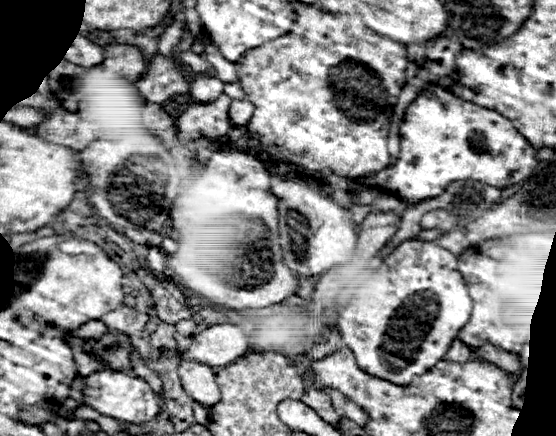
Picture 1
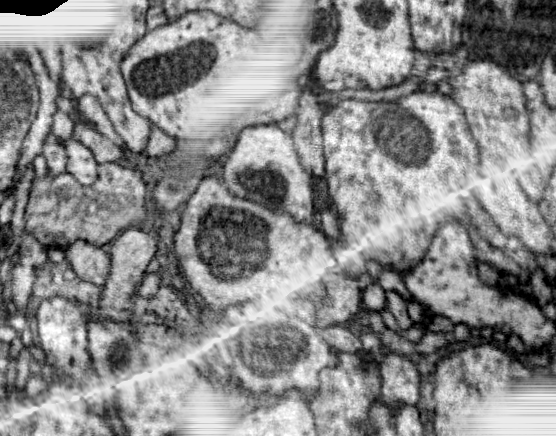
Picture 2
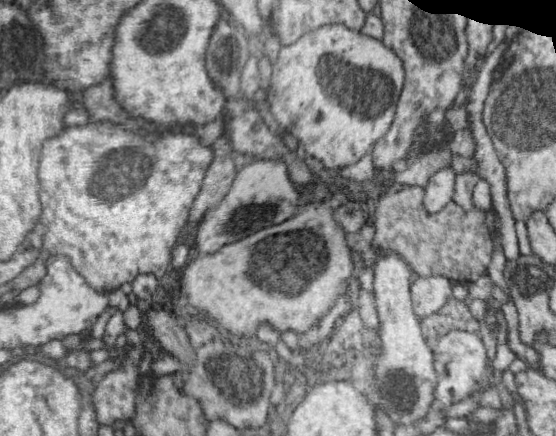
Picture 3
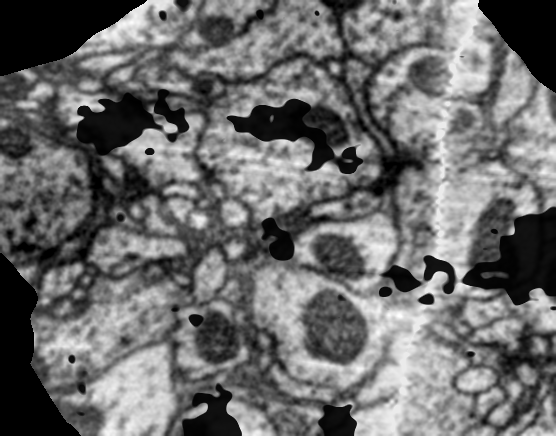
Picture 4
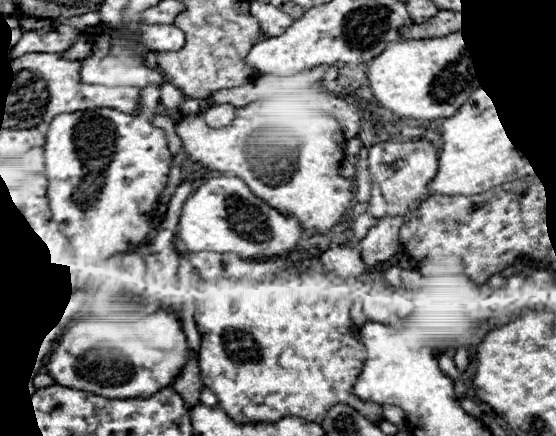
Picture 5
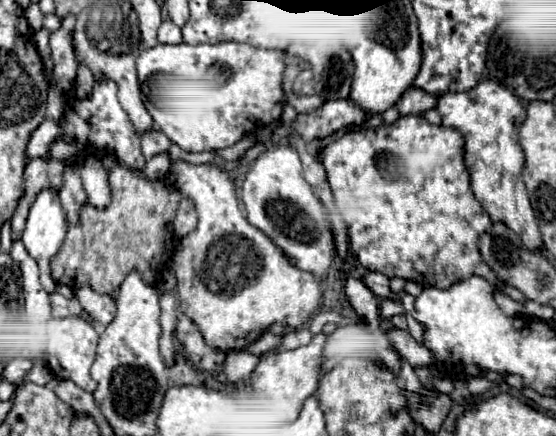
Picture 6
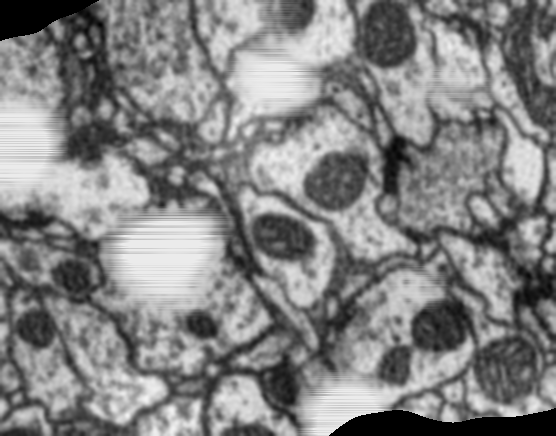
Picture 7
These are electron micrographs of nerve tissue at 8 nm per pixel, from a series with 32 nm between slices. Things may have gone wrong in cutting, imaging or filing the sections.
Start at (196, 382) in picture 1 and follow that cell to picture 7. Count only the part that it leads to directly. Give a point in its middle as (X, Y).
(446, 107)

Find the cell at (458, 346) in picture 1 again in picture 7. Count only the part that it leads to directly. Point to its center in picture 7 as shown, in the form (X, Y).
(453, 390)

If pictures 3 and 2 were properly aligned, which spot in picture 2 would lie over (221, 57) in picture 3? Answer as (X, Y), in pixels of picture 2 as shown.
(323, 31)

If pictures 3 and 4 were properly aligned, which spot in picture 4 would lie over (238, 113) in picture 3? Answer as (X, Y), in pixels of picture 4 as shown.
(424, 175)

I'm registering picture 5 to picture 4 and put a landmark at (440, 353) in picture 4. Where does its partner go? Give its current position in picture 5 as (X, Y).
(184, 77)

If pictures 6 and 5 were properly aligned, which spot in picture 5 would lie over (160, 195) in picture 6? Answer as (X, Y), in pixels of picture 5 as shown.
(196, 96)

